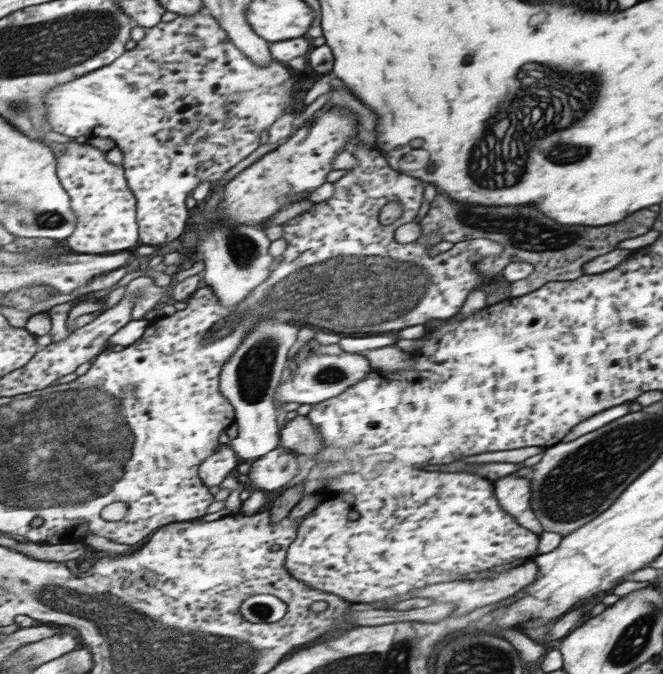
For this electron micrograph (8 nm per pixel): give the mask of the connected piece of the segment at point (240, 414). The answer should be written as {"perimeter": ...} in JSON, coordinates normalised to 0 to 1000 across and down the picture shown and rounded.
{"perimeter":[[[398,473],[336,543],[333,580],[354,604],[356,626],[360,629],[360,644],[356,651],[345,654],[345,660],[365,685],[392,682],[422,663],[425,634],[418,632],[419,598],[415,586],[427,561],[427,549],[433,545],[433,534],[439,531],[436,519],[445,507],[445,496],[448,487],[437,479]]]}

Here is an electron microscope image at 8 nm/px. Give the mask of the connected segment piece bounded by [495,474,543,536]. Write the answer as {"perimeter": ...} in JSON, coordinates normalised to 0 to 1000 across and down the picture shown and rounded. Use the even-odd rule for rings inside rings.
{"perimeter":[[[768,703],[747,714],[747,742],[753,745],[753,754],[774,766],[789,783],[801,785],[816,795],[819,783],[798,751],[798,734],[801,734],[798,711]]]}

